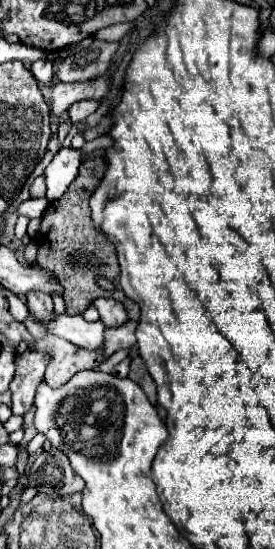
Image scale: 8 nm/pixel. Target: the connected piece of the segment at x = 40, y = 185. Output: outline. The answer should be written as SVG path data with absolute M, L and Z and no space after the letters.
M42 173L42 175L34 177L34 181L32 181L32 185L30 185L30 197L32 197L32 199L40 199L40 197L44 197L44 195L46 195L46 175Z

